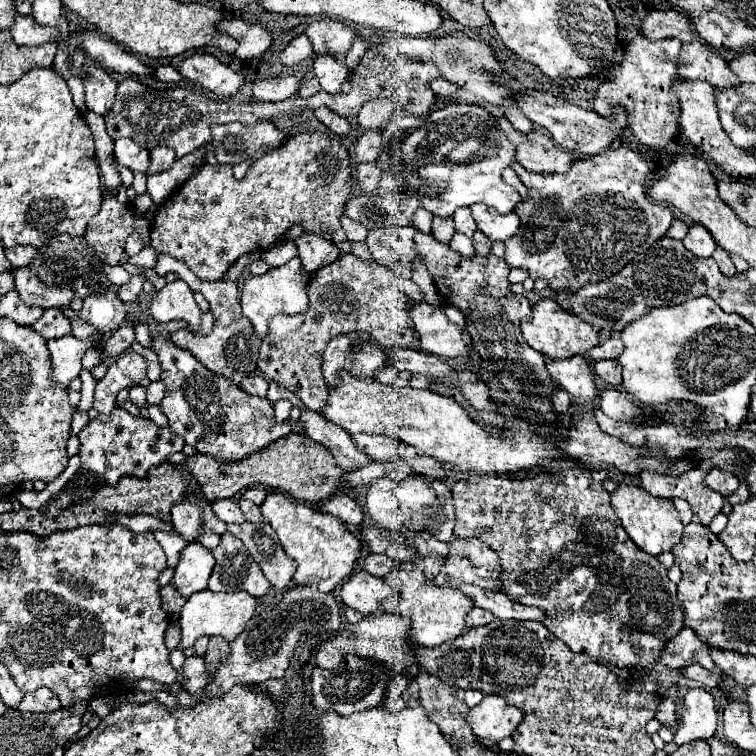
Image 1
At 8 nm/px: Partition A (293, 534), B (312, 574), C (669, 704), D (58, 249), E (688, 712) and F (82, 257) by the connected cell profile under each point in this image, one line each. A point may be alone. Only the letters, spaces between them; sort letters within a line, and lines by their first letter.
A B
C
D F
E

